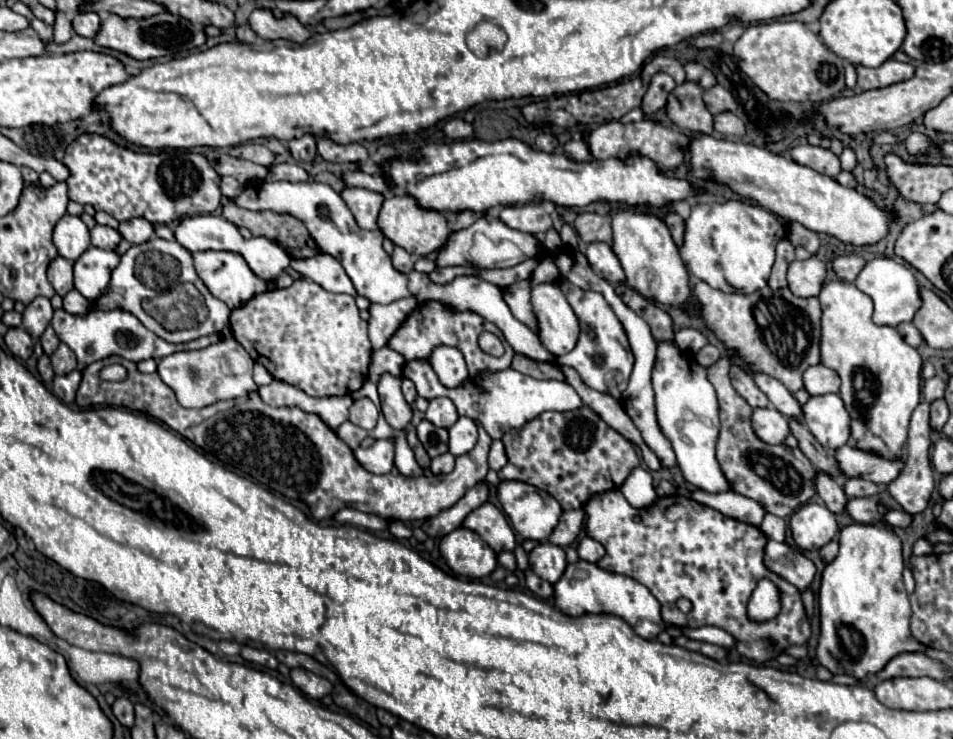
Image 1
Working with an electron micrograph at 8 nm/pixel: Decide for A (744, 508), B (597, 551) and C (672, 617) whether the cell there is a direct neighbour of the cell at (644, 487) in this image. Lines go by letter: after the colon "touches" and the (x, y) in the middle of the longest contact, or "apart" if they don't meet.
A: apart
B: apart
C: touches (633, 506)

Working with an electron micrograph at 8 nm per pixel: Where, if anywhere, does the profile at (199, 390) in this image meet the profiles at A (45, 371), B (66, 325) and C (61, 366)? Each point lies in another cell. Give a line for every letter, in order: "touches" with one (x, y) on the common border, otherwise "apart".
A: apart
B: touches (190, 350)
C: apart

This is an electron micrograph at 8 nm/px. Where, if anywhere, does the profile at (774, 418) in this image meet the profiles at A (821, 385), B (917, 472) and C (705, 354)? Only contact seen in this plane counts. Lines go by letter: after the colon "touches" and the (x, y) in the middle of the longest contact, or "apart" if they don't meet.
A: apart
B: apart
C: apart

